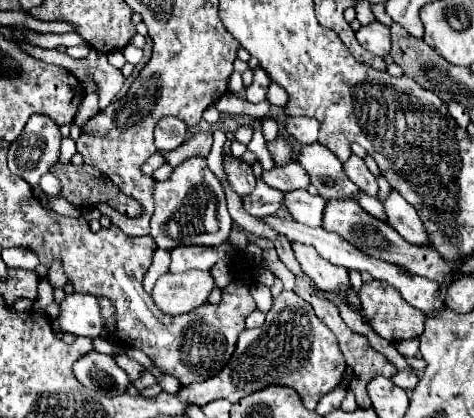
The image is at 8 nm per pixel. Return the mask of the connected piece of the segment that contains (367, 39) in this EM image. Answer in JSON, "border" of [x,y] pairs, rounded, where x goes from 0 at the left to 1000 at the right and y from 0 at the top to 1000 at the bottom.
{"border":[[[783,53],[774,62],[762,62],[762,72],[749,81],[753,100],[787,124],[791,134],[816,134],[825,120],[825,86],[821,86],[821,67],[804,53]]]}

